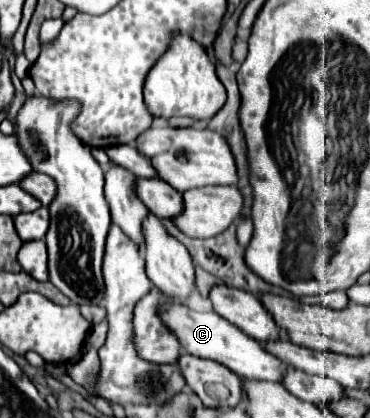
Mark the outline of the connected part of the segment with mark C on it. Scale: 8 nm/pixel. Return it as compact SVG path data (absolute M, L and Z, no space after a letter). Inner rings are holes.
M191 296L186 304L168 304L162 308L164 324L180 338L182 348L198 358L214 360L226 368L230 368L234 374L246 380L266 380L266 382L282 382L286 372L290 370L288 364L284 364L280 358L272 356L264 350L260 342L244 334L240 328L232 326L226 318L218 316L211 308L209 298L196 298Z

